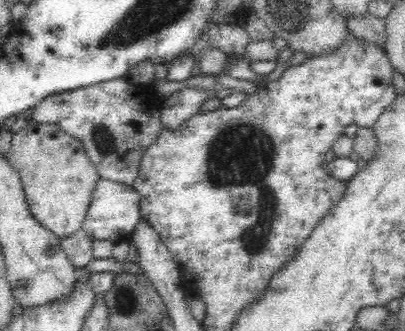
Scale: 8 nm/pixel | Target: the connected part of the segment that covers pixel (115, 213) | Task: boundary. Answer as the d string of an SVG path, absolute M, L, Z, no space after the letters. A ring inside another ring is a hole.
M100 178L95 185L82 229L93 239L110 240L113 243L129 239L135 225L140 221L141 197L134 185L124 185L111 179Z

